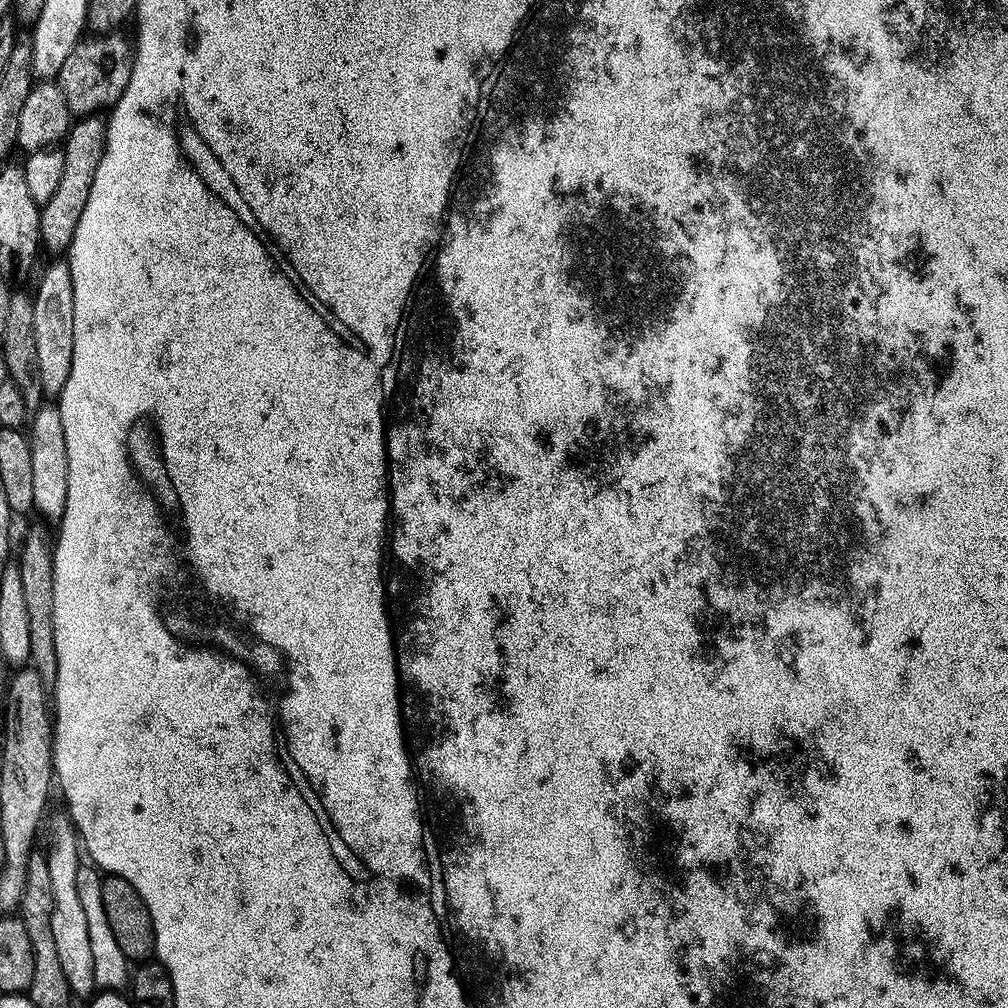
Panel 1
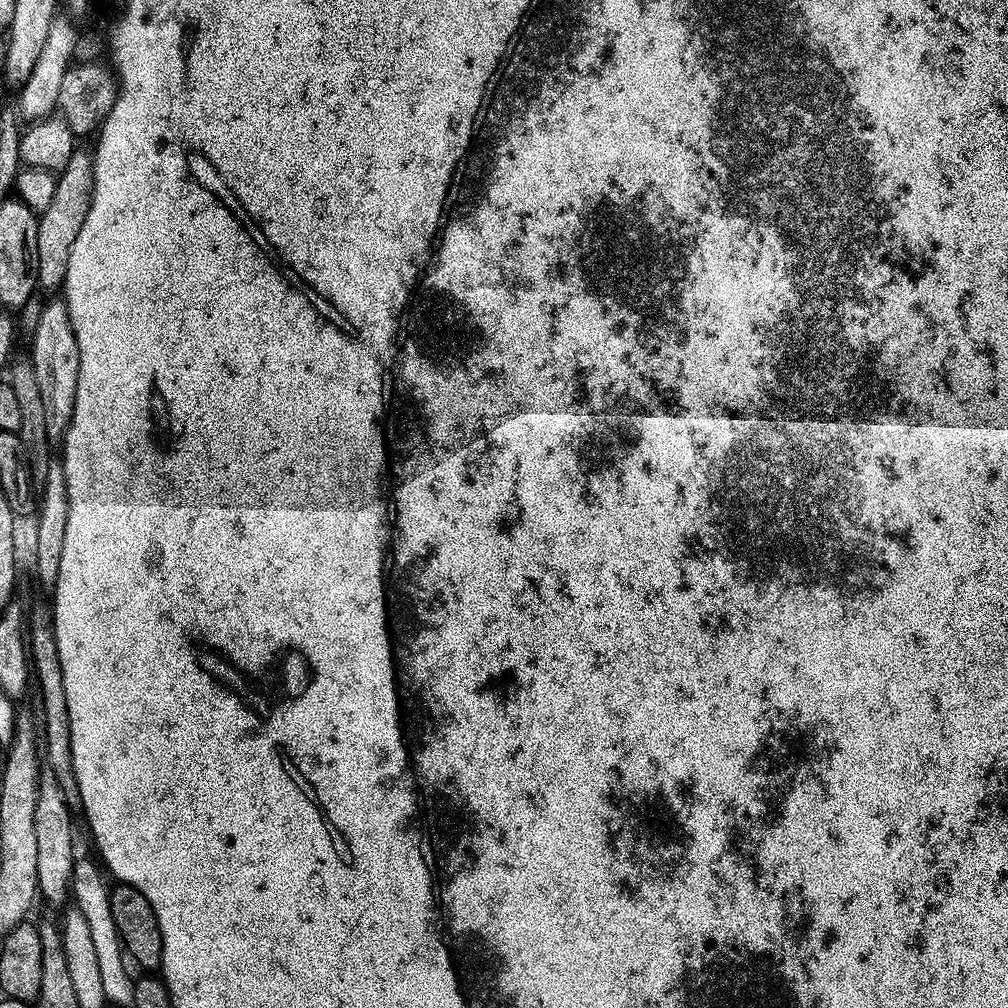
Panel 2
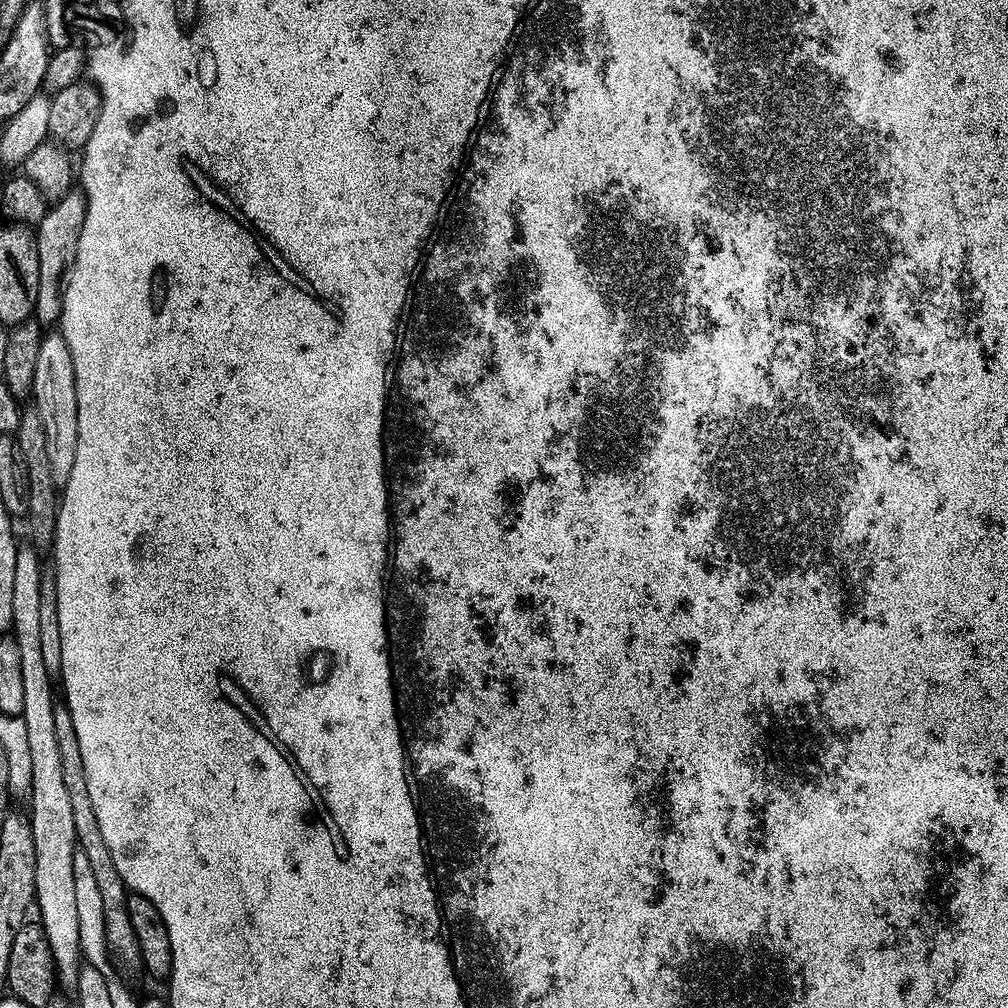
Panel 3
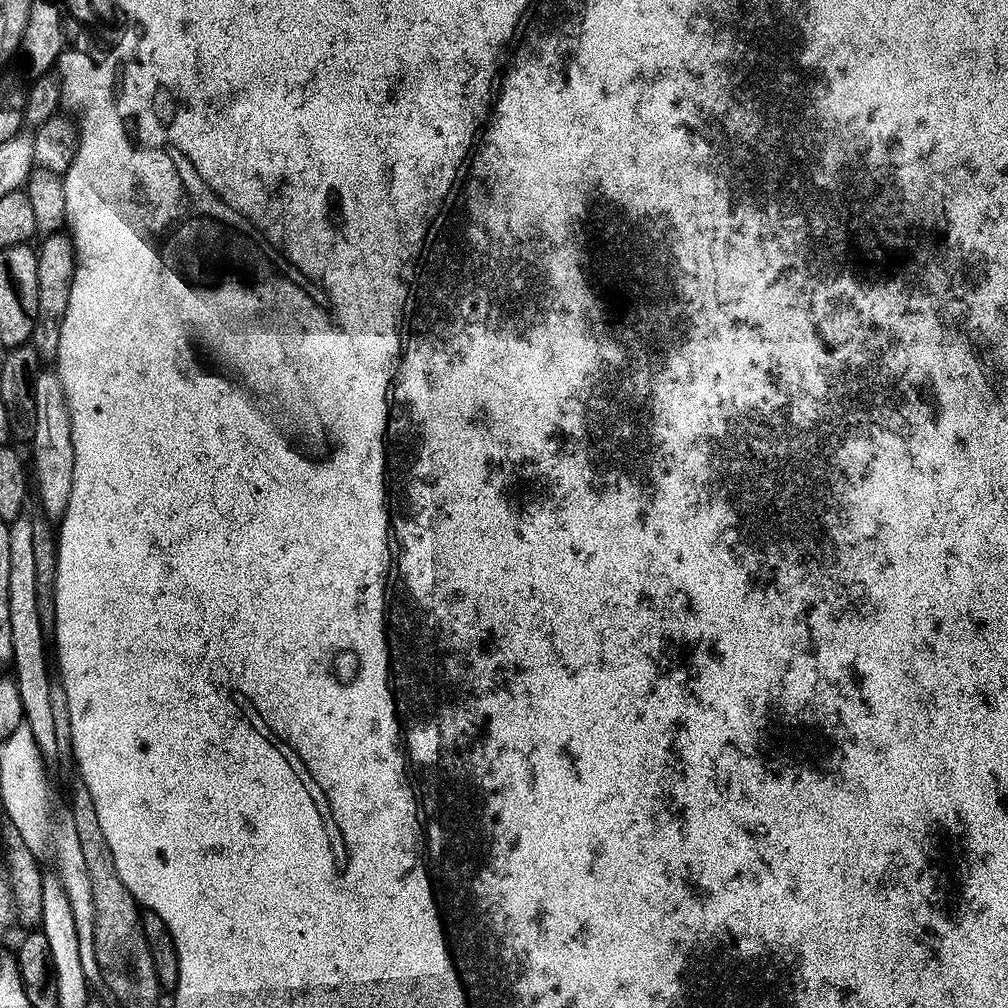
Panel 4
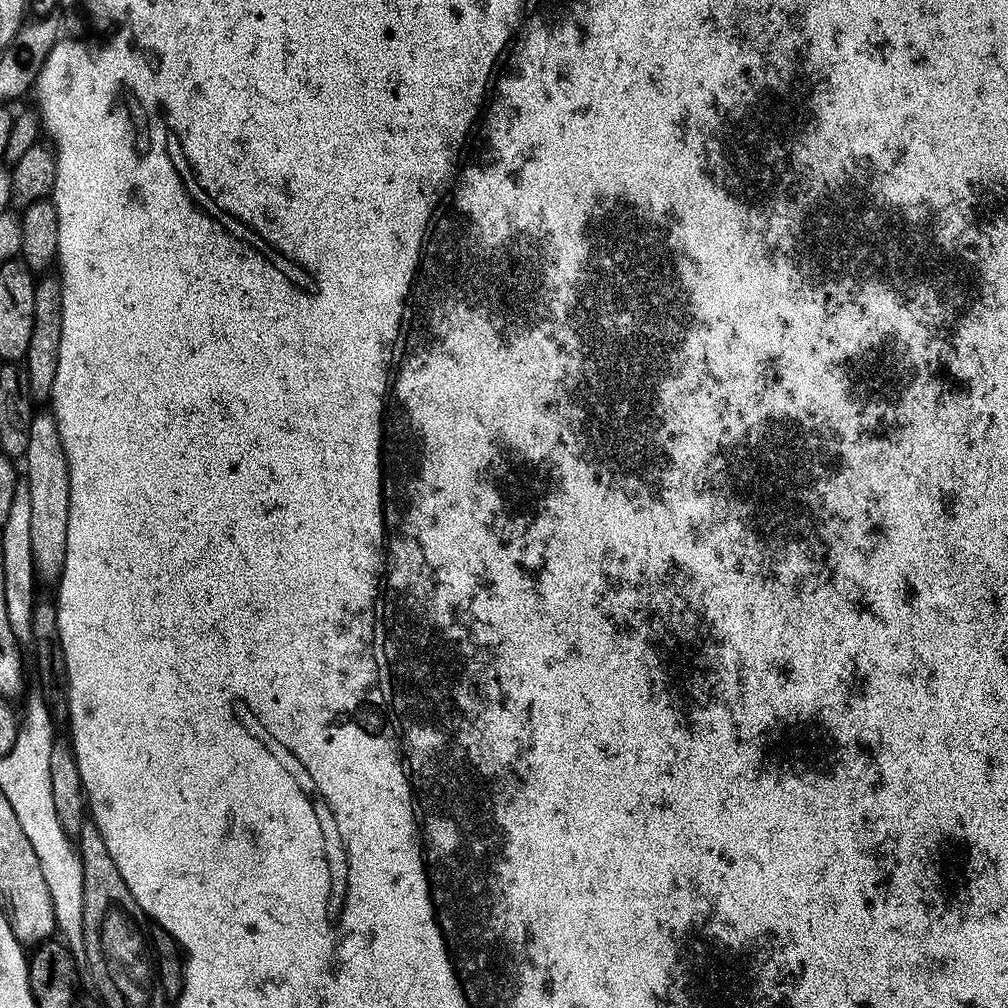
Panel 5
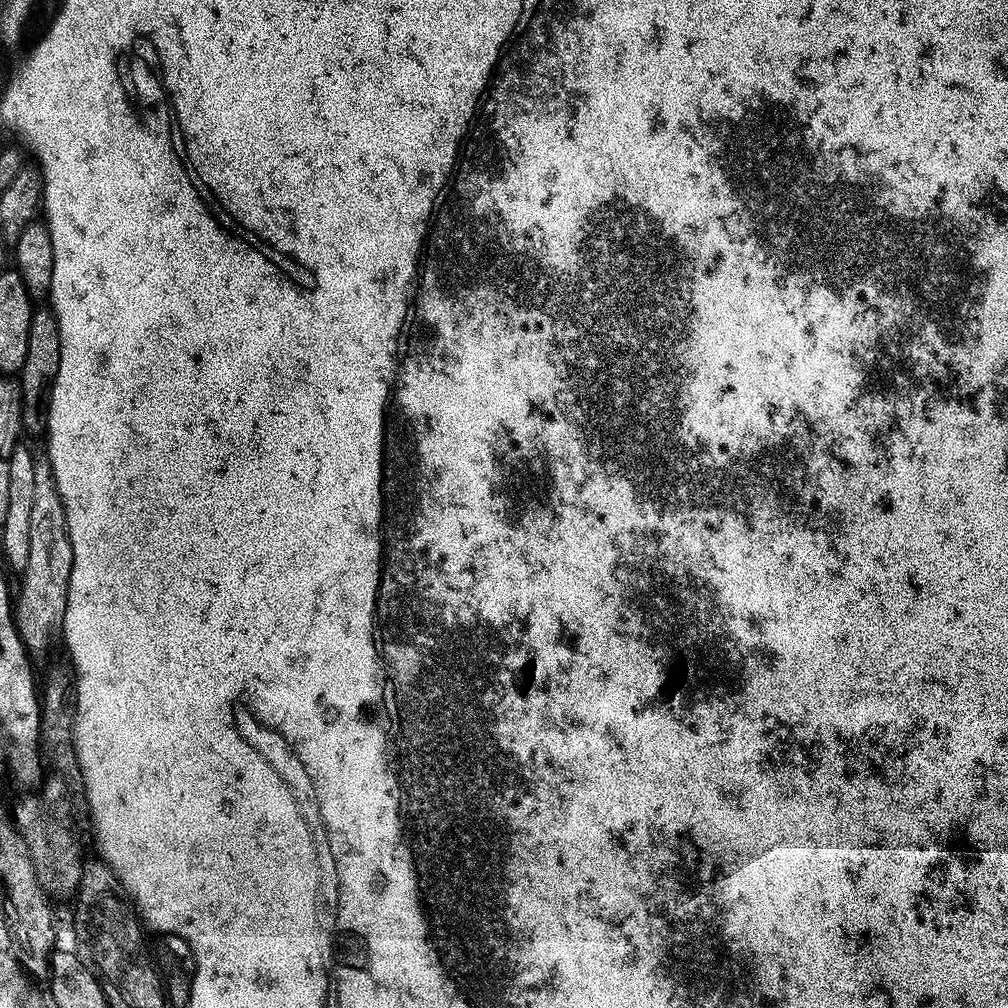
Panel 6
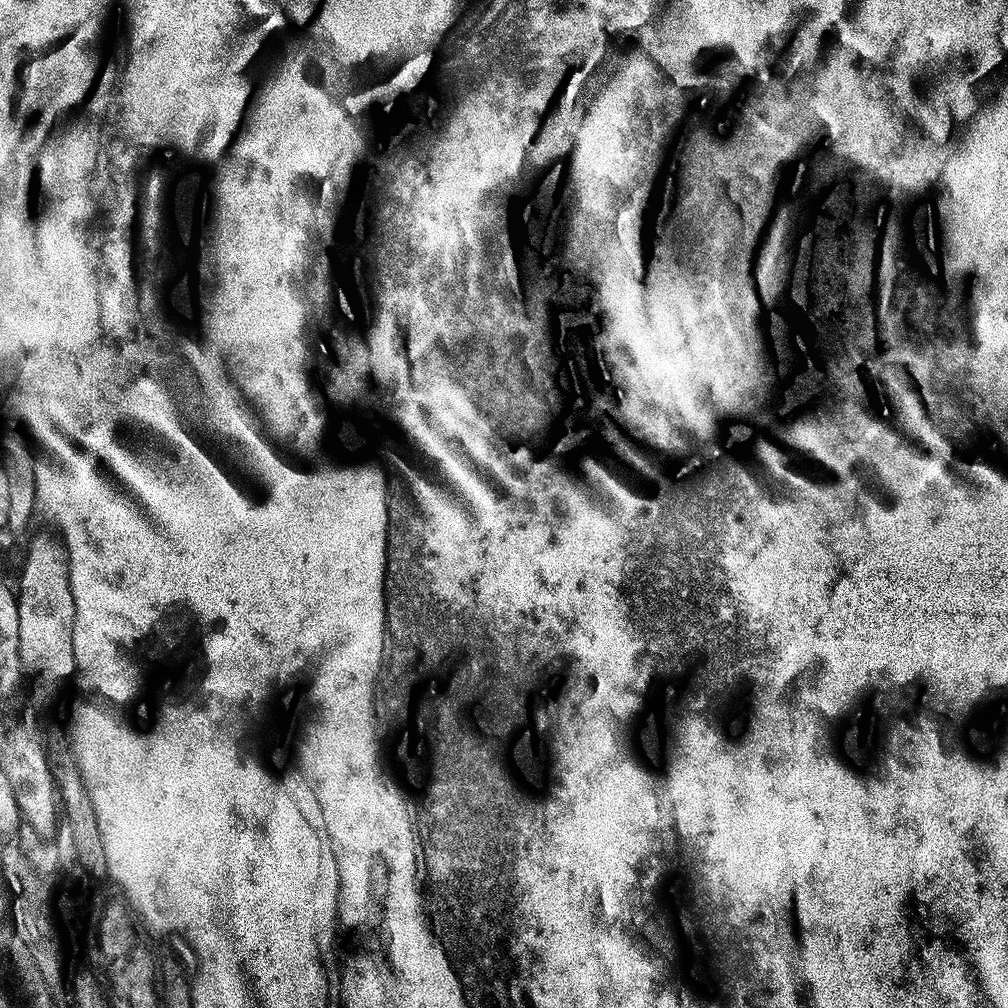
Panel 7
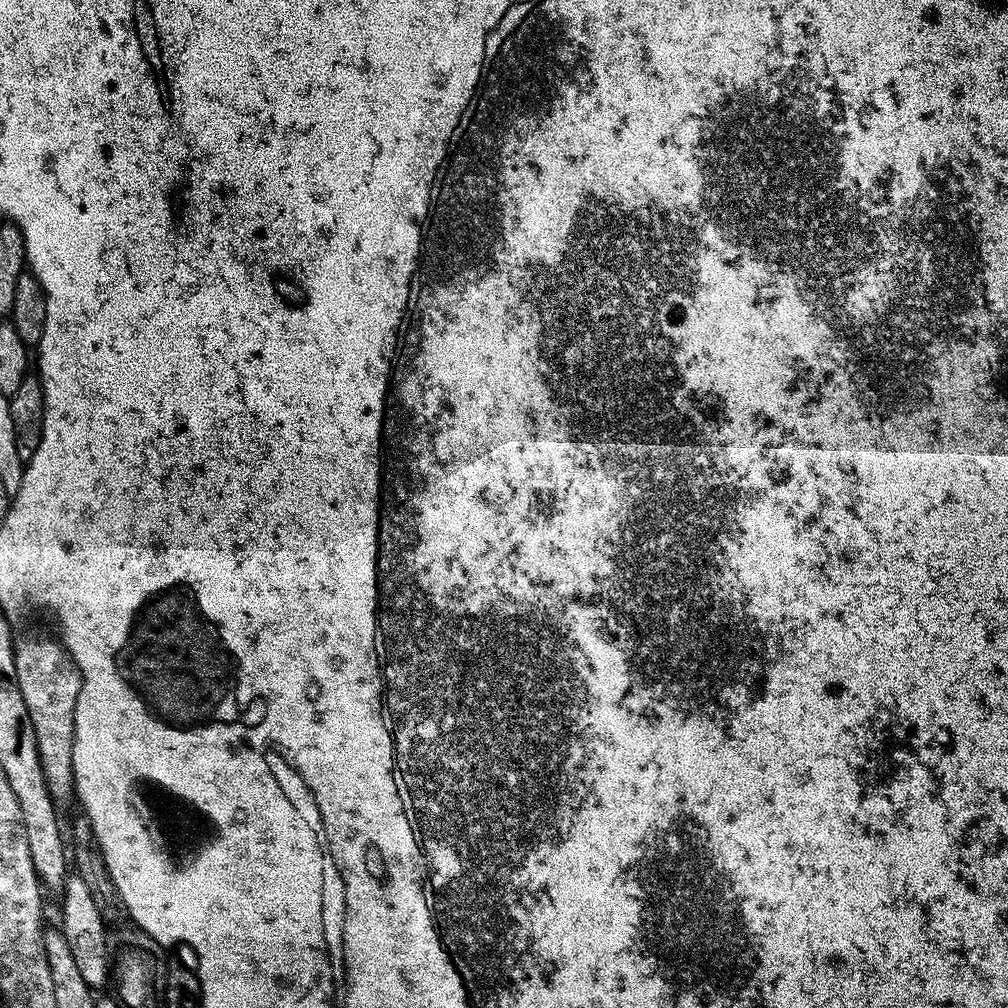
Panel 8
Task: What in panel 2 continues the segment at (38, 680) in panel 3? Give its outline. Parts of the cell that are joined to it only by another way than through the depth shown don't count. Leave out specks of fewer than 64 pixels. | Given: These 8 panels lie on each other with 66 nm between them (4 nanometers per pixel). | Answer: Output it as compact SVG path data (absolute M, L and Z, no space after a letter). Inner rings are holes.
M52 771L40 773L38 806L34 806L34 831L38 841L38 892L52 904L60 904L70 896L73 868L78 859L76 844L72 841L73 809L64 800L62 790Z

